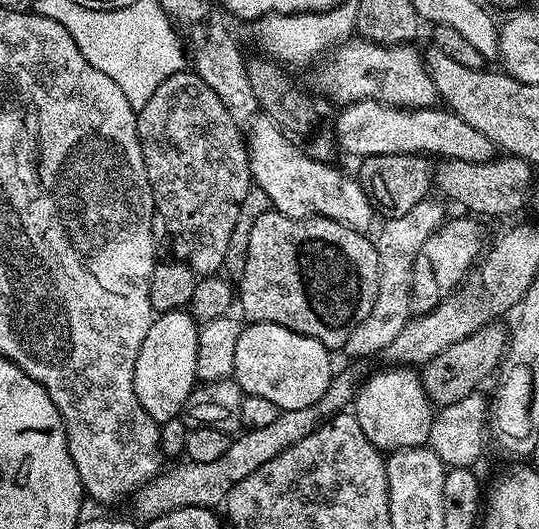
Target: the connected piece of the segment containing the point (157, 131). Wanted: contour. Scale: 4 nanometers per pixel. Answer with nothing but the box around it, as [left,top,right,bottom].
[136,70,253,276]

